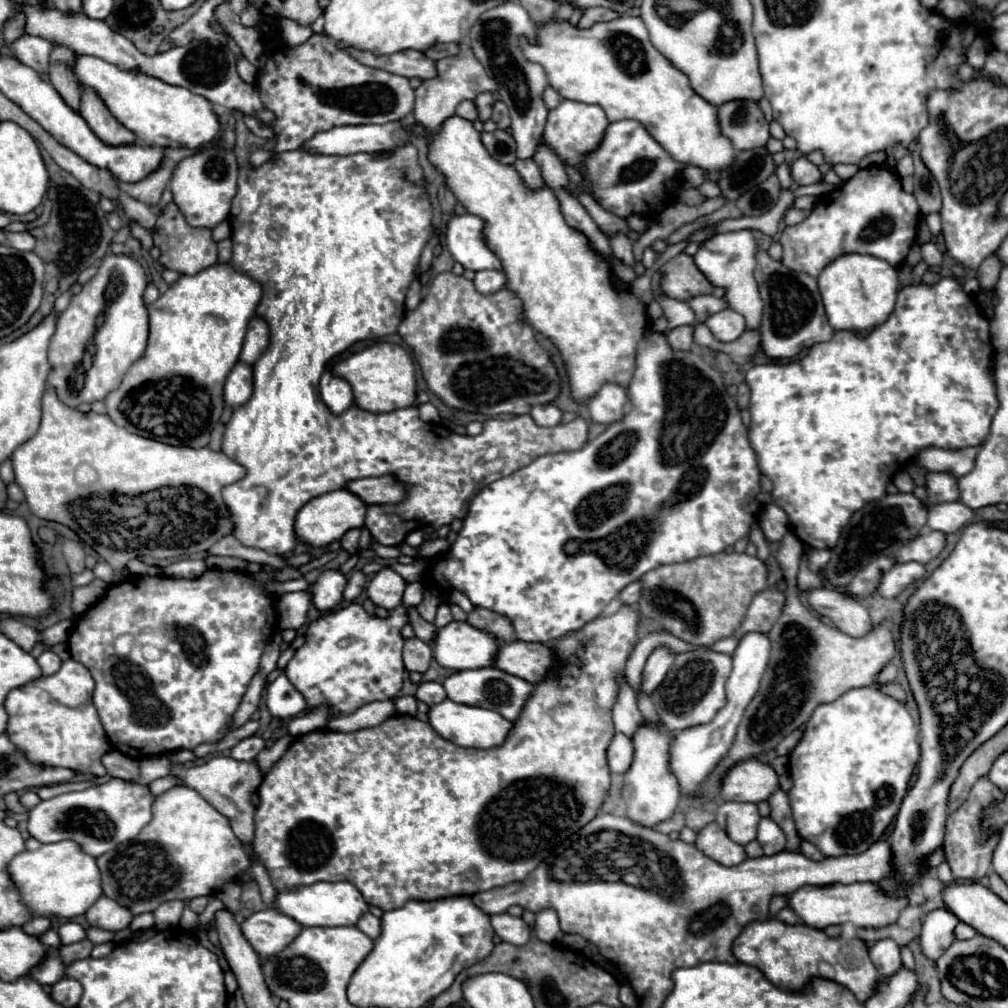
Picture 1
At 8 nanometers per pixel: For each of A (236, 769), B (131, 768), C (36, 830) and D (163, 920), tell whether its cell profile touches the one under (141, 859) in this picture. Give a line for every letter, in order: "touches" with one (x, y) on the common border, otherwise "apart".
A: touches (216, 811)
B: apart
C: touches (135, 835)
D: touches (167, 901)

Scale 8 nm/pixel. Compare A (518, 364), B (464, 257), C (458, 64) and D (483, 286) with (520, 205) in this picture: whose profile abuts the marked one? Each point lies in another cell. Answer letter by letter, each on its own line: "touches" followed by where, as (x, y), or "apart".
A: touches (521, 308)
B: touches (484, 238)
C: touches (429, 129)
D: touches (504, 277)

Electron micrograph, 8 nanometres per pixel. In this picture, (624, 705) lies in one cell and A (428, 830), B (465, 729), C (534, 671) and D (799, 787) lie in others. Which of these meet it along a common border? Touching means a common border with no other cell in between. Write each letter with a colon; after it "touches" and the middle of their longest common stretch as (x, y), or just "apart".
A: touches (615, 703)
B: apart
C: apart
D: apart

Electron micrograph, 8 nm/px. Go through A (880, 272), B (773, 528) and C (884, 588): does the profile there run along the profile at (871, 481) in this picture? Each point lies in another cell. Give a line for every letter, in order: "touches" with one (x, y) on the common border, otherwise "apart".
A: touches (875, 327)
B: touches (784, 511)
C: apart

